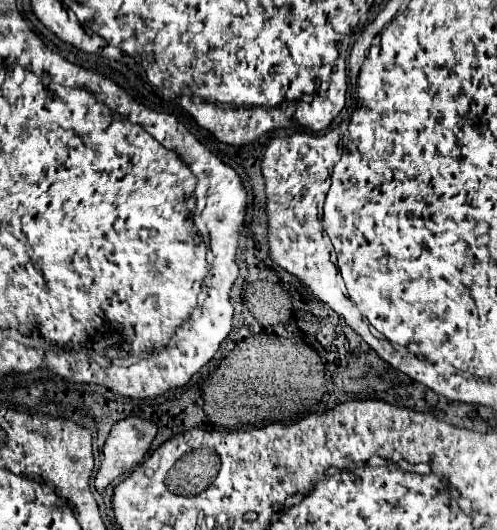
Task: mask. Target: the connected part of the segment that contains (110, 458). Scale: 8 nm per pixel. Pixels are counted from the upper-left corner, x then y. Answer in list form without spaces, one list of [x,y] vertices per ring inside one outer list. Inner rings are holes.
[[[136,415],[122,419],[112,427],[102,449],[104,459],[100,463],[94,483],[100,495],[114,479],[118,479],[122,473],[126,473],[144,459],[156,433],[158,425],[154,421]]]

